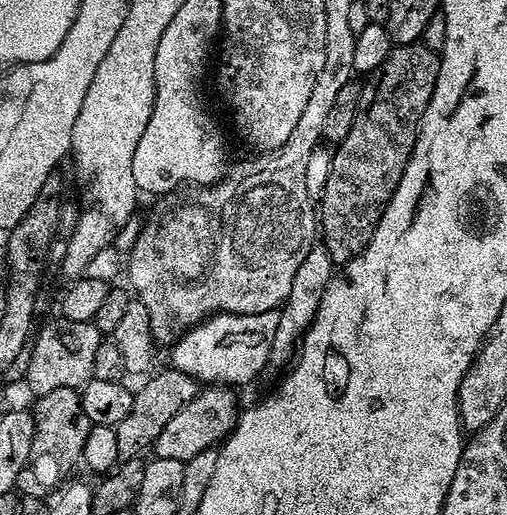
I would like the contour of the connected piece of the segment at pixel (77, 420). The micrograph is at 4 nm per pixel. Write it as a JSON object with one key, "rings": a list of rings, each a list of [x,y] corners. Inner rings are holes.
{"rings":[[[74,388],[51,389],[51,393],[40,396],[31,407],[35,421],[35,437],[31,441],[29,466],[19,484],[26,496],[40,491],[60,488],[70,478],[73,466],[81,463],[83,445],[87,445],[87,433],[91,426],[87,413],[83,413],[81,396]]]}

